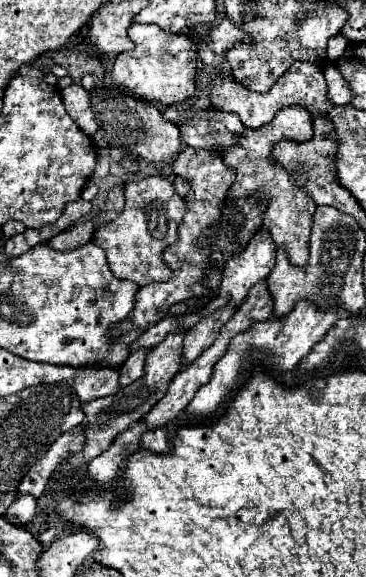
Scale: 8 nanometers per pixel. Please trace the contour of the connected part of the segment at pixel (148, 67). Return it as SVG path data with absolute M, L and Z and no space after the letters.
M133 24L129 28L129 38L135 44L133 50L121 52L109 72L111 82L147 102L153 104L175 104L187 100L195 90L195 70L197 70L197 48L191 36L171 34L161 30L157 24Z

